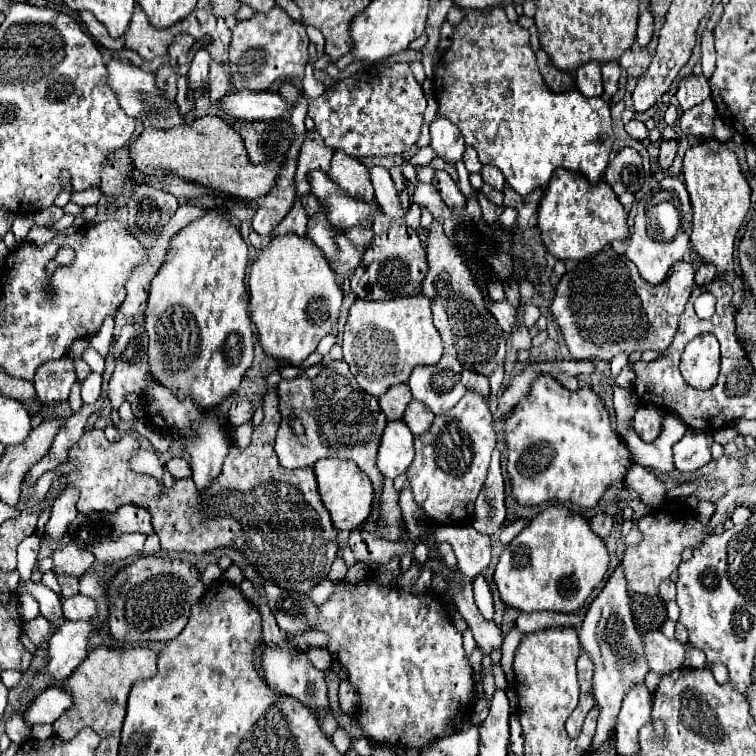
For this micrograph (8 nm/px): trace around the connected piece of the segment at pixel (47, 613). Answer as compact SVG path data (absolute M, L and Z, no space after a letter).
M22 582L18 584L18 592L26 592L26 594L32 594L38 604L40 604L40 614L44 618L48 618L50 622L58 624L62 620L62 606L58 602L58 594L54 594L50 588L46 588L42 582Z

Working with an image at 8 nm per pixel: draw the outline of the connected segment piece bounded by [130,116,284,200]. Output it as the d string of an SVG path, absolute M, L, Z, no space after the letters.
M218 116L196 118L192 124L180 124L170 130L144 128L142 134L130 142L130 158L134 168L144 174L172 172L184 180L212 186L240 200L264 198L272 190L284 162L284 158L276 158L268 164L252 164L240 134Z

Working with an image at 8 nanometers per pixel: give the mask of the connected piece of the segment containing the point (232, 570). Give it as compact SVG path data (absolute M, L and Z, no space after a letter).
M232 564L228 570L222 572L222 580L230 582L230 584L234 584L234 586L240 586L240 582L244 580L244 574L242 574L242 570L240 570L236 564Z

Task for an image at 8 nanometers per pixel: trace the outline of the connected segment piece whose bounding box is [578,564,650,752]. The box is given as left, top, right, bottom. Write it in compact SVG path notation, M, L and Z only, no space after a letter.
M618 564L600 594L592 600L588 606L582 630L580 630L580 644L582 648L592 656L592 662L596 666L594 670L594 698L596 704L600 706L600 716L598 716L598 730L592 742L590 752L598 750L608 738L610 732L616 724L616 712L620 710L620 700L624 698L624 692L632 688L632 684L644 682L644 676L648 674L648 662L644 660L644 646L642 646L642 636L636 632L632 612L630 612L630 602L628 602L628 592L626 592L626 578L622 572L622 566Z

